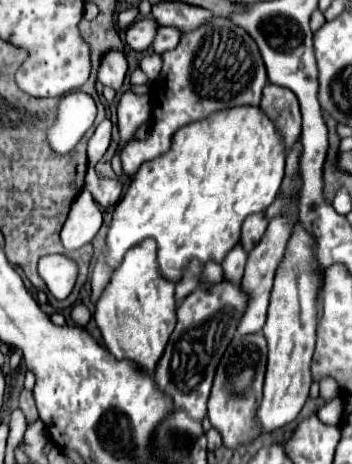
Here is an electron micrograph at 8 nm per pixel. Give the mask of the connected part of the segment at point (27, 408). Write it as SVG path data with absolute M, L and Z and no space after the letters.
M22 391L20 393L20 399L18 399L18 409L24 413L26 421L28 423L36 423L40 419L38 415L38 409L36 409L36 403L34 403L34 397L32 397L32 391Z

